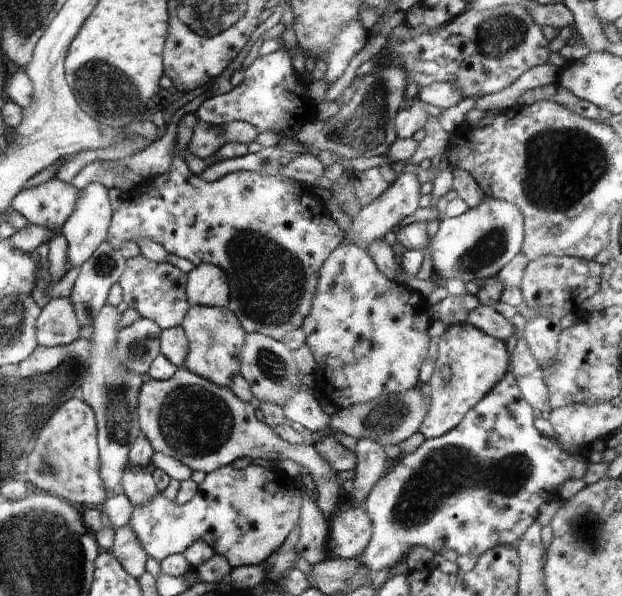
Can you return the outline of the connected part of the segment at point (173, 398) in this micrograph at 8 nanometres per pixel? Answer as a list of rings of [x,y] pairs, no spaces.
[[[180,367],[172,378],[165,381],[157,381],[147,377],[145,383],[141,386],[138,399],[138,414],[140,431],[147,436],[154,452],[160,451],[171,457],[176,457],[182,464],[190,467],[190,470],[202,470],[205,473],[211,473],[220,467],[231,465],[236,459],[244,457],[262,458],[262,460],[282,460],[290,459],[308,468],[316,490],[318,490],[318,499],[316,504],[322,511],[324,518],[328,522],[338,513],[339,494],[338,490],[342,488],[342,483],[337,477],[333,468],[318,454],[318,451],[311,444],[302,443],[301,445],[290,444],[282,440],[265,422],[256,418],[256,403],[244,402],[240,400],[229,388],[224,388],[195,375],[188,369]]]

